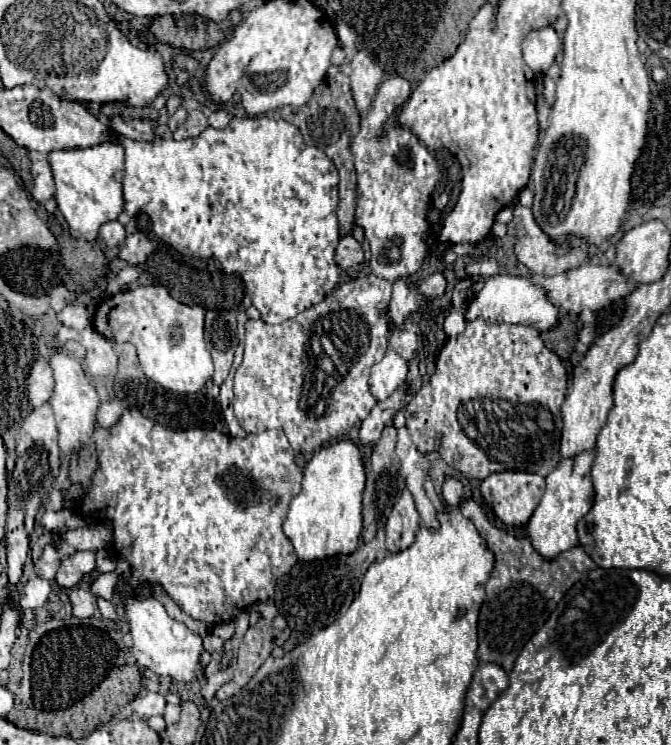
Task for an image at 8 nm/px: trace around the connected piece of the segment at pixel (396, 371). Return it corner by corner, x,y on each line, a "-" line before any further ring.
388,350
386,356
372,366
370,372
370,392
376,400
386,400
394,390
404,382
408,374
408,364
394,350

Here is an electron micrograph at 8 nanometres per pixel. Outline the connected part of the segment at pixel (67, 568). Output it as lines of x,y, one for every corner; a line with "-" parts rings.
76,552
70,558
64,558
62,566
56,572
56,582
62,588
72,588
84,574
96,570
96,552

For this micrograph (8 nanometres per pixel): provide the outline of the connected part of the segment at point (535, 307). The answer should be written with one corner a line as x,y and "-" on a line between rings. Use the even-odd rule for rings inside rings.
490,276
486,278
482,290
470,300
470,306
466,308
466,322
472,322
476,318
484,318
486,322
504,322
504,324
524,324
534,326
536,330
544,332
556,326
558,322
558,310
548,302
542,288
534,286
524,276

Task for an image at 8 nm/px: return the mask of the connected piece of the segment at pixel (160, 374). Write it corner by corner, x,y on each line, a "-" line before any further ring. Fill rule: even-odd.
158,284
138,286
134,290
120,292
104,300
94,314
94,330
104,338
108,338
110,342
132,342
138,348
140,368
144,370
144,374
166,390
172,390
178,394
198,392
206,384
206,380
212,378
212,372
214,372
212,357
204,344
204,308
186,306
174,300
164,286

